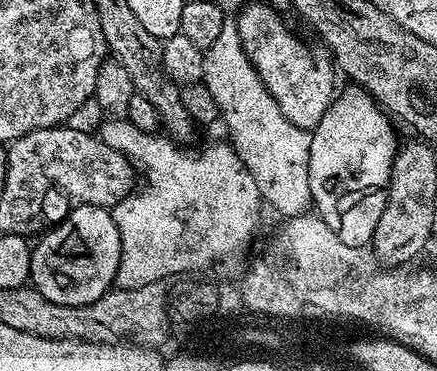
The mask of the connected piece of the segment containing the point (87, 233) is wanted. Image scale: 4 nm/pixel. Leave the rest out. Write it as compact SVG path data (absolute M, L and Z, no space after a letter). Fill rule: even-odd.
M81 205L37 238L30 255L33 288L57 305L90 305L110 292L118 276L122 240L109 208Z

